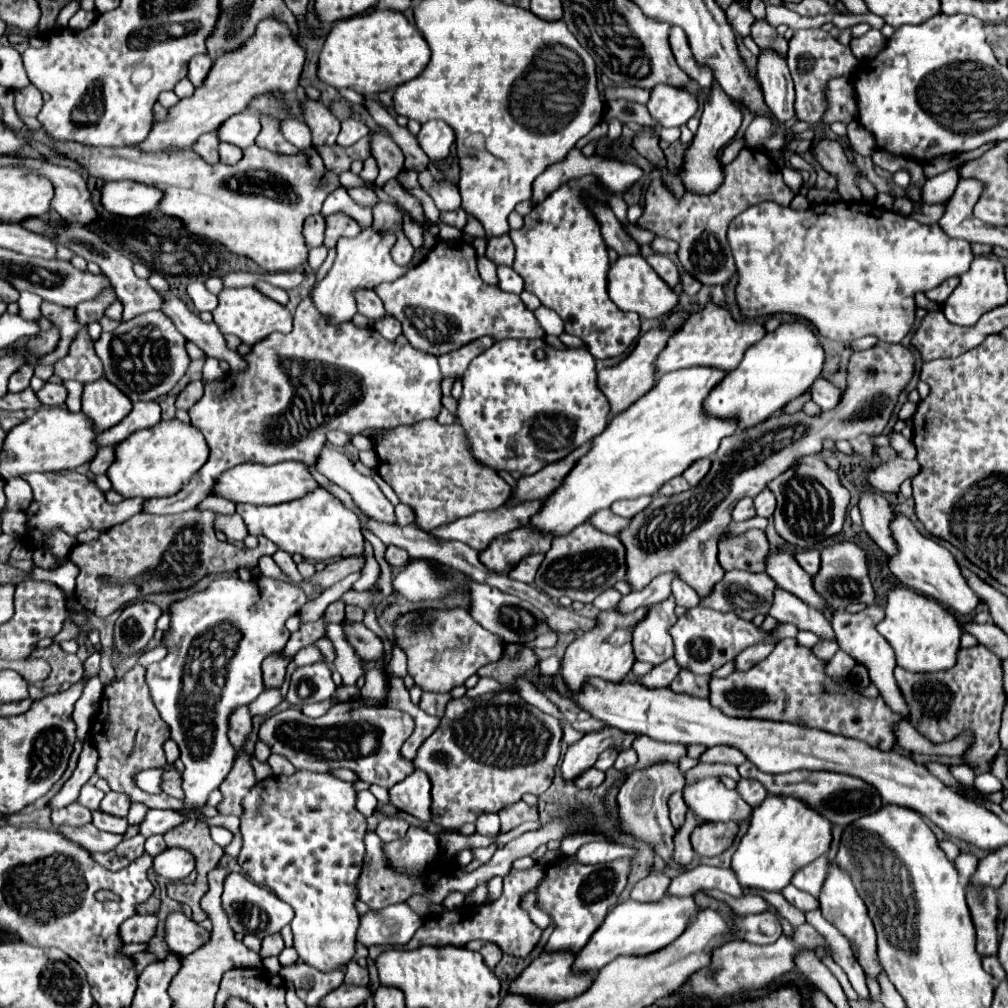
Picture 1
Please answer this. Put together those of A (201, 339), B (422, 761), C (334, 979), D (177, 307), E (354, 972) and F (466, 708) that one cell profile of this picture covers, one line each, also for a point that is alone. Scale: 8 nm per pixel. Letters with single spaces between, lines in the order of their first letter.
A D
B F
C
E

